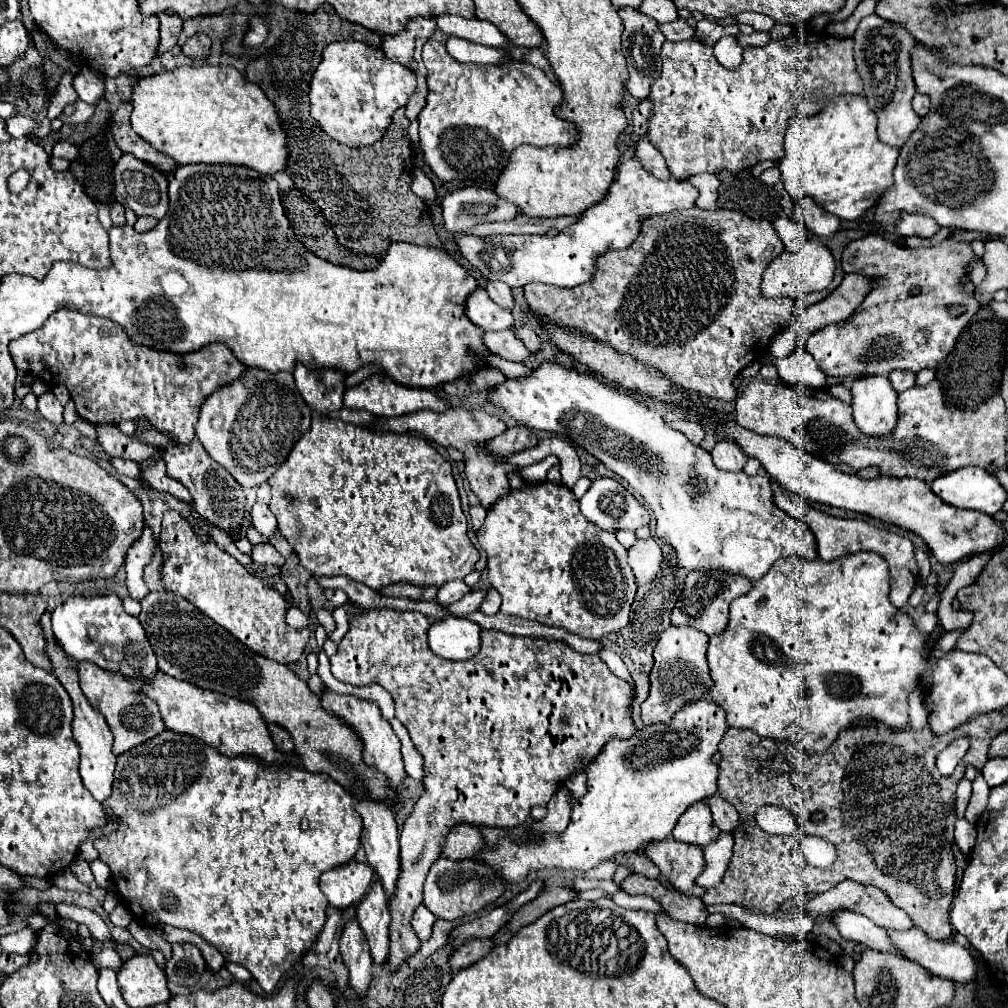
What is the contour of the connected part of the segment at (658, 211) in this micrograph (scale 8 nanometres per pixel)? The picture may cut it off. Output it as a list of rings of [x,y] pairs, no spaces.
[[[637,156],[623,160],[617,180],[607,198],[597,206],[585,210],[575,224],[563,228],[555,236],[461,236],[457,240],[461,256],[479,270],[485,280],[503,280],[511,288],[523,288],[529,282],[543,282],[553,286],[579,286],[593,278],[597,258],[609,250],[627,248],[637,236],[641,222],[649,216],[661,216],[673,210],[687,210],[695,206],[699,192],[687,180],[659,180],[649,174]]]

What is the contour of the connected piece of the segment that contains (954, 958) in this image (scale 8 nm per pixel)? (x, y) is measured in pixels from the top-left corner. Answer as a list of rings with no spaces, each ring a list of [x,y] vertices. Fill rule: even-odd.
[[[915,926],[911,930],[905,930],[905,932],[887,930],[887,934],[893,940],[893,946],[899,952],[905,952],[905,958],[919,962],[923,968],[927,968],[935,976],[941,976],[941,978],[947,978],[947,980],[955,980],[955,982],[971,982],[975,978],[977,966],[975,966],[971,954],[963,946],[953,944],[953,942],[933,940],[925,932],[921,932],[921,928],[915,928]]]

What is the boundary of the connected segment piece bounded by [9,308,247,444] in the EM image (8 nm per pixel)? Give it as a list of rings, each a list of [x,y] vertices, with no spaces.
[[[61,308],[53,313],[43,328],[21,336],[9,344],[11,358],[15,368],[23,372],[33,372],[43,376],[47,372],[47,384],[63,384],[69,388],[71,398],[77,406],[77,414],[91,424],[119,424],[123,420],[147,418],[149,424],[157,430],[169,430],[183,444],[195,438],[195,424],[199,418],[199,408],[217,388],[231,384],[247,370],[241,360],[233,356],[233,352],[225,344],[211,344],[197,352],[189,354],[171,354],[171,352],[155,352],[145,346],[133,344],[121,326],[113,324],[107,318],[99,316],[83,316],[81,312]]]

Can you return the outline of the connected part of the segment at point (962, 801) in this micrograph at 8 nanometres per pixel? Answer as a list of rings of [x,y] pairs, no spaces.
[[[963,778],[957,788],[957,818],[965,818],[965,808],[969,804],[969,798],[971,798],[971,782]]]

